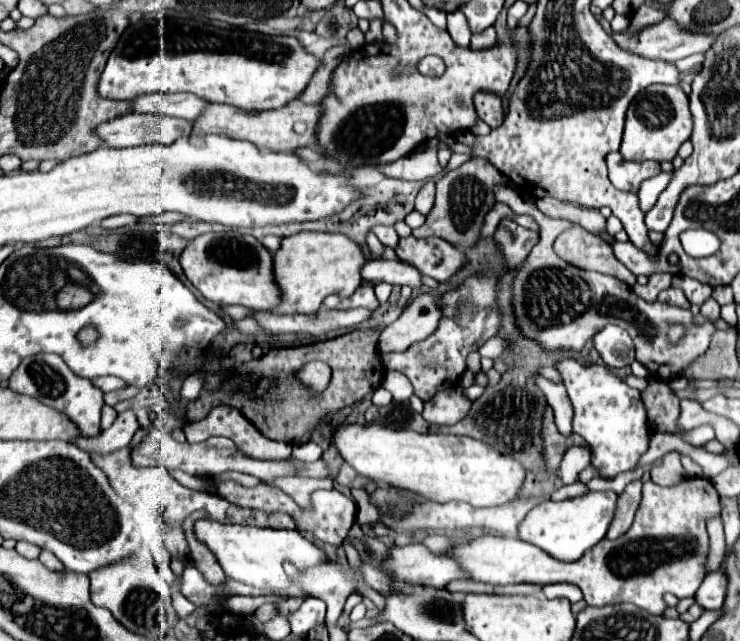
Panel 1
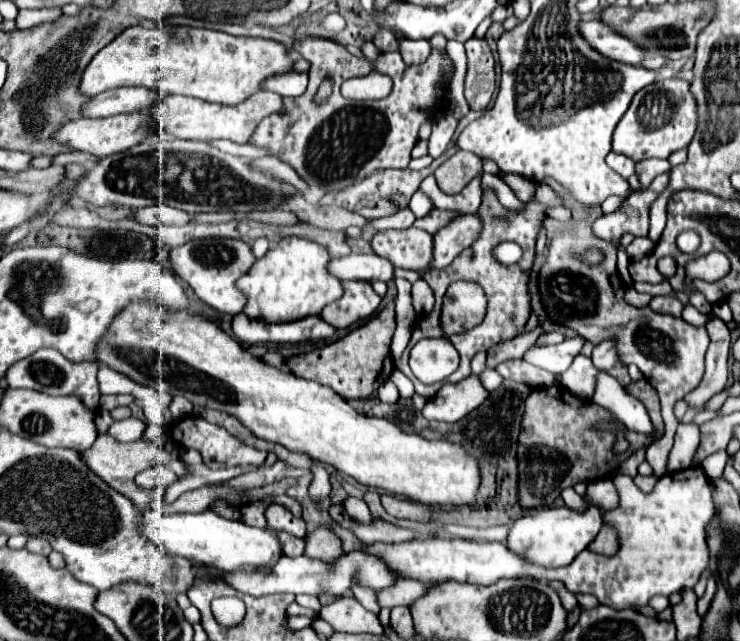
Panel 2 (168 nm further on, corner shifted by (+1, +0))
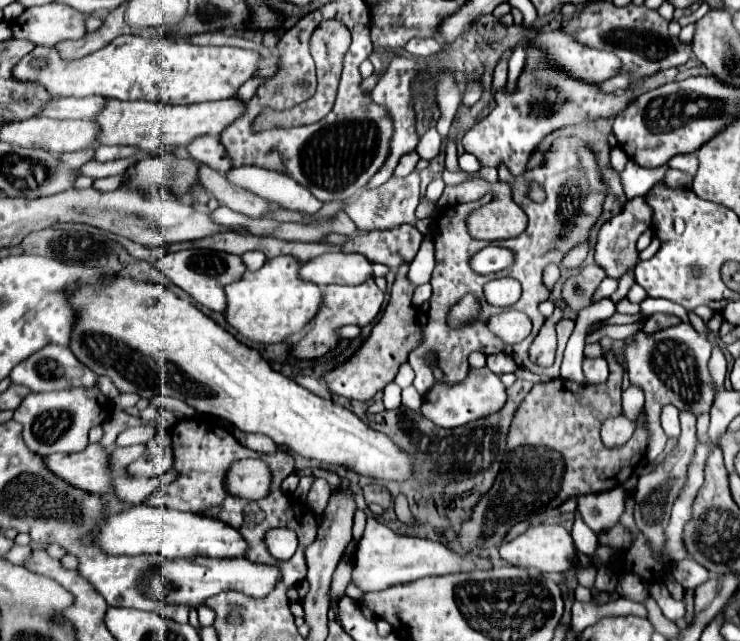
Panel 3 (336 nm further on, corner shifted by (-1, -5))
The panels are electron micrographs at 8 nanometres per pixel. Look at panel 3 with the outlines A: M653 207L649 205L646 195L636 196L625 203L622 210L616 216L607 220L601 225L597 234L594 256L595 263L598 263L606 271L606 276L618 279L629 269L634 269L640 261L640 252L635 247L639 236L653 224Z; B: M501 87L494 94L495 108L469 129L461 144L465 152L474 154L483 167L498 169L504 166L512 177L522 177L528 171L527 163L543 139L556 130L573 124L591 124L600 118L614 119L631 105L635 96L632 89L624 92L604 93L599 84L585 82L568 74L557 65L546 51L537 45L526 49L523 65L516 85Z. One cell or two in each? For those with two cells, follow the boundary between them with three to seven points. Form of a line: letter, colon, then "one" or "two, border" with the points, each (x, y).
A: one
B: one

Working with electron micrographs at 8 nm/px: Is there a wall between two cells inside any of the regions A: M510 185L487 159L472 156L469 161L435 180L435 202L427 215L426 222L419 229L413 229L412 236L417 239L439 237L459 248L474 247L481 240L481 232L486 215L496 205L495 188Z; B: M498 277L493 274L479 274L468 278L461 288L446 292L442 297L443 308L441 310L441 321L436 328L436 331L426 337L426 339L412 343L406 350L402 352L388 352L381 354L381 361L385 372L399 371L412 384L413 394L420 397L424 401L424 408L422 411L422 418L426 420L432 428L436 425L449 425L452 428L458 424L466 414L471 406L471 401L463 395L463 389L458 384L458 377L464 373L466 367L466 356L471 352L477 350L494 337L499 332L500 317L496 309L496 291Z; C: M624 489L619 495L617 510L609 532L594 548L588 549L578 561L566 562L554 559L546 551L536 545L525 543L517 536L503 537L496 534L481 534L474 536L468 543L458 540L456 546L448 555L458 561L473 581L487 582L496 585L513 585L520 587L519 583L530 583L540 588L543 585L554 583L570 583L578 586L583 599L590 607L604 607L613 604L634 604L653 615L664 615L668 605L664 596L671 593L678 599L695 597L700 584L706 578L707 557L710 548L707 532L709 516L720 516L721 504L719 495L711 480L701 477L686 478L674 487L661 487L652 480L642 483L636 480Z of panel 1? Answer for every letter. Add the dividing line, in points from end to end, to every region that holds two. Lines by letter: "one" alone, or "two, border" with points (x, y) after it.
A: one
B: two, border (456, 386), (454, 385), (436, 392), (425, 402)
C: two, border (643, 483), (641, 486), (640, 502), (627, 531), (612, 539), (605, 538)

